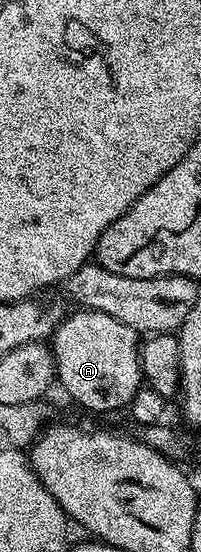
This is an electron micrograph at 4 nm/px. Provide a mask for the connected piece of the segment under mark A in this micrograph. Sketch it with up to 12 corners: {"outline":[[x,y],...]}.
{"outline":[[78,309],[51,335],[56,381],[85,410],[141,389],[136,330]]}

